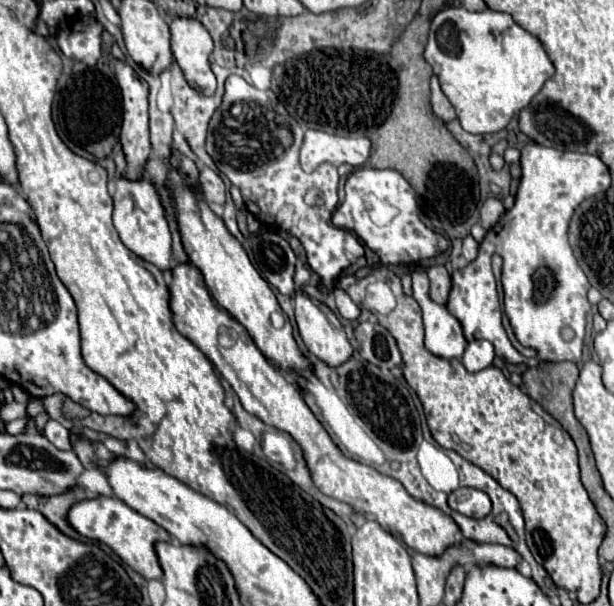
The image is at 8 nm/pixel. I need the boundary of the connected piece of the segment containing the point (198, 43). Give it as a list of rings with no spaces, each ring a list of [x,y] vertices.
[[[174,17],[170,23],[170,35],[174,59],[186,81],[196,89],[202,89],[202,93],[214,93],[216,77],[208,63],[208,55],[214,49],[210,33],[206,33],[206,29],[202,29],[194,19]]]

